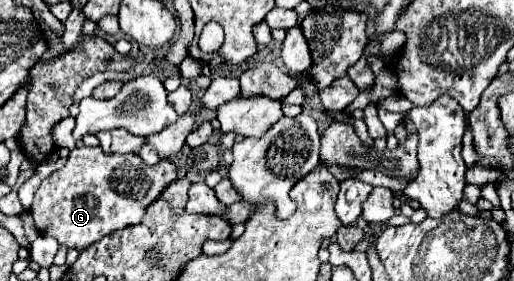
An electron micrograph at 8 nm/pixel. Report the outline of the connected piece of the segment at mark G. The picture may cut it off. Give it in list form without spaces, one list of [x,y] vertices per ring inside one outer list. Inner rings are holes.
[[[81,146],[69,152],[63,168],[41,182],[29,212],[39,232],[51,234],[61,246],[81,252],[115,230],[141,224],[147,206],[175,180],[177,166],[169,160],[147,166],[135,154],[105,154],[101,146]]]

